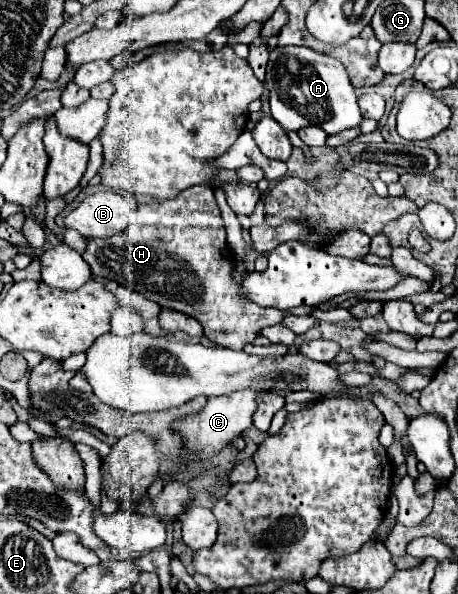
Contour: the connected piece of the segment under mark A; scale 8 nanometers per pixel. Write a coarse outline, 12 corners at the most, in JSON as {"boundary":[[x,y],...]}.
{"boundary":[[269,53],[273,119],[333,135],[363,117],[337,59]]}

